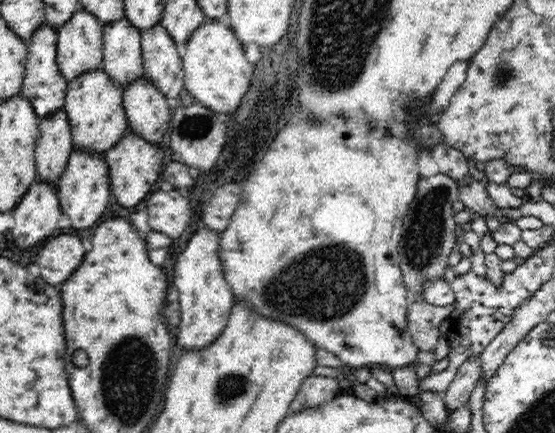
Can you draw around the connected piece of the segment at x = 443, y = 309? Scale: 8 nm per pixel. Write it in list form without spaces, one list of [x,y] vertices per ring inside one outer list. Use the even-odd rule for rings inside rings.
[[[416,301],[408,307],[407,324],[414,343],[420,350],[434,350],[440,340],[440,326],[452,312],[450,306],[434,306]]]

